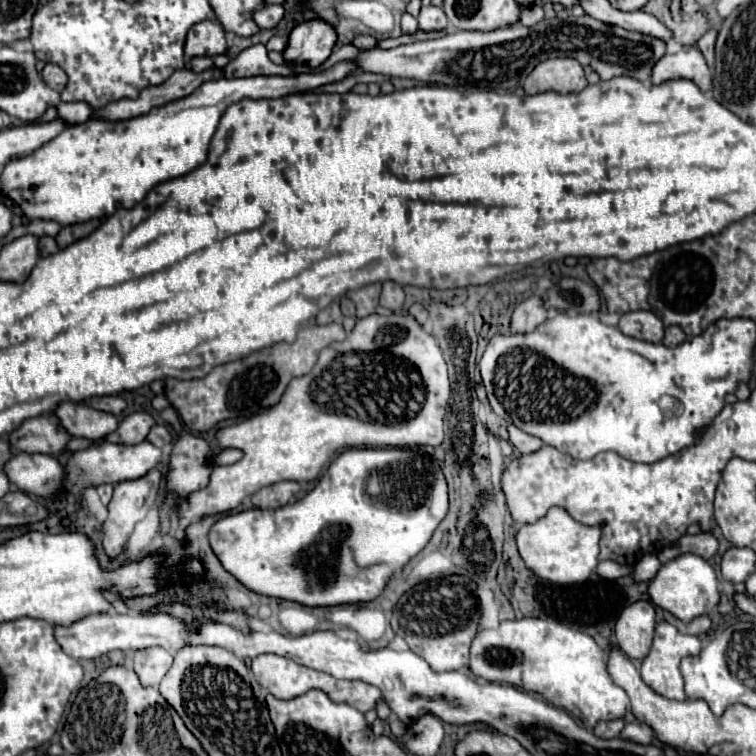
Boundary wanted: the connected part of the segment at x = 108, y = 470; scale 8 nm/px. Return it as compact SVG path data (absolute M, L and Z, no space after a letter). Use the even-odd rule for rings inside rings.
M104 441L102 445L92 445L84 451L72 453L72 457L66 465L66 469L68 469L66 489L70 493L80 493L86 487L98 487L102 483L116 485L116 483L130 481L130 479L140 479L150 469L158 467L160 461L162 461L162 449L154 447L150 441L142 441L138 445L116 445L116 443Z

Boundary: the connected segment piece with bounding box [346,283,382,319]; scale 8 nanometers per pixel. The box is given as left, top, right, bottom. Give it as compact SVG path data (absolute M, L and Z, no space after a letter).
M372 283L372 285L366 285L366 287L360 287L356 291L346 293L346 297L352 299L354 305L356 305L356 317L358 319L362 319L366 315L372 315L376 311L380 289L382 289L380 283Z

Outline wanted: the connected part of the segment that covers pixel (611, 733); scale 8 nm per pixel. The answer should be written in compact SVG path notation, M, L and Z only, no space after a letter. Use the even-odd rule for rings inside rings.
M614 719L614 721L602 721L594 727L594 735L598 735L600 739L614 739L620 737L620 731L624 727L622 719Z

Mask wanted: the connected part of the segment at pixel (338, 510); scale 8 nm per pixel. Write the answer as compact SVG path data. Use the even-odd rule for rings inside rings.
M410 447L410 449L348 449L344 451L330 467L328 467L328 473L320 479L320 483L306 495L302 497L300 501L296 501L294 505L286 505L286 507L278 507L278 509L250 509L250 511L242 511L242 513L234 513L234 515L228 515L228 517L222 517L218 519L210 533L208 533L208 541L210 541L210 547L212 551L216 553L216 557L220 559L220 563L224 565L224 569L234 575L246 589L258 593L258 595L268 595L268 597L278 597L278 599L286 599L286 601L294 601L294 603L300 603L304 607L336 607L336 605L356 605L356 603L368 603L368 601L374 601L376 597L382 595L382 591L386 589L388 581L394 577L394 573L402 571L404 565L414 559L426 545L428 541L432 539L432 533L436 531L436 527L440 525L440 521L446 517L448 513L448 489L446 489L446 479L438 467L438 461L432 459L428 453L420 451L418 447ZM388 467L388 483L384 479L380 479L380 473L384 477L384 471ZM370 477L376 477L378 479L378 485L382 485L382 495L372 495L368 493L368 483L370 483ZM360 551L366 551L370 553L370 559L368 559L368 565L366 569L360 569L356 559L354 559L354 553L360 553Z

